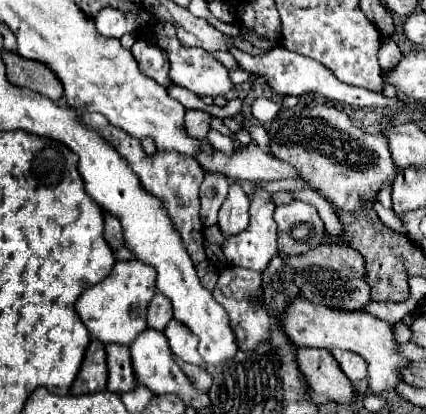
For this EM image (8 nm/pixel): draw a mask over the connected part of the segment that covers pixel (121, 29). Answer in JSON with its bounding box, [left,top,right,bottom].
[94,8,140,38]

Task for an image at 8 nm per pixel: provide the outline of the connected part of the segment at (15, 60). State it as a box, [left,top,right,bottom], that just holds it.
[4,52,62,100]

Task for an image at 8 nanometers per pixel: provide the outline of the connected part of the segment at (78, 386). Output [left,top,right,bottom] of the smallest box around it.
[70,340,108,396]

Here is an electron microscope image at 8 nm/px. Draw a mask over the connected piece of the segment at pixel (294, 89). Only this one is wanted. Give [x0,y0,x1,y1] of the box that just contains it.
[228,44,402,112]

